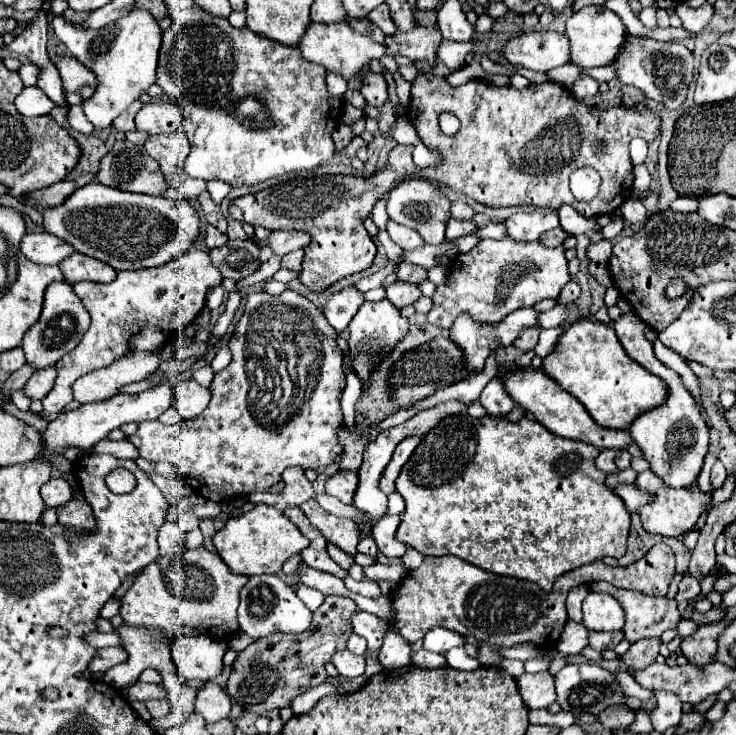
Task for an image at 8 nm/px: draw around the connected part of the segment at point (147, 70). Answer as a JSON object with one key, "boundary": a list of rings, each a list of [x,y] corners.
{"boundary":[[[138,7],[130,11],[130,15],[114,21],[102,29],[76,29],[70,25],[72,37],[62,41],[68,51],[90,69],[96,79],[96,91],[90,99],[84,101],[84,115],[96,129],[110,127],[112,121],[136,99],[140,99],[150,85],[156,83],[156,67],[158,67],[158,51],[162,41],[162,31],[156,19]]]}

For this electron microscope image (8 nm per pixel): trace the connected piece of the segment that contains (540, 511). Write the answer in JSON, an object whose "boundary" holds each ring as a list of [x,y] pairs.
{"boundary":[[[468,413],[444,417],[434,429],[430,429],[430,433],[426,433],[422,437],[418,447],[410,455],[410,461],[406,461],[406,465],[402,467],[402,473],[398,475],[396,491],[404,497],[406,511],[402,513],[396,537],[398,537],[398,541],[414,547],[422,555],[434,555],[434,557],[456,555],[456,557],[460,557],[460,559],[464,559],[464,561],[468,561],[484,571],[508,575],[508,577],[516,577],[516,579],[526,579],[526,581],[540,585],[544,591],[550,591],[556,577],[560,577],[560,575],[564,575],[580,565],[598,561],[602,557],[622,557],[626,553],[630,513],[626,513],[624,501],[604,485],[606,473],[596,469],[596,465],[594,465],[596,455],[598,455],[596,447],[582,443],[582,441],[558,437],[558,435],[550,433],[546,427],[542,427],[538,421],[528,419],[528,417],[522,417],[516,423],[502,419],[502,417],[492,417],[492,415],[472,419]]]}

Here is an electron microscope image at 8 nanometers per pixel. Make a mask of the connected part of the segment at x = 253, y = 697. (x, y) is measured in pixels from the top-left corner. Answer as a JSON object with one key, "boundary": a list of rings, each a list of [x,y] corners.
{"boundary":[[[328,595],[326,599],[328,603],[314,611],[314,621],[306,633],[272,633],[270,637],[254,639],[252,645],[238,653],[226,683],[228,695],[238,705],[256,715],[266,715],[272,709],[290,707],[290,701],[296,695],[302,695],[326,681],[328,675],[324,671],[324,663],[330,661],[332,653],[346,649],[346,641],[352,635],[350,617],[354,609],[358,611],[350,597]]]}

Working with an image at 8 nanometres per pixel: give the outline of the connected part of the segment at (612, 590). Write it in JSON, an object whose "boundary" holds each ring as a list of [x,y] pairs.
{"boundary":[[[606,581],[592,583],[590,591],[602,591],[618,597],[626,613],[624,635],[630,643],[646,637],[660,637],[666,629],[676,629],[678,621],[682,619],[676,599],[670,597],[654,597],[640,591],[618,589]]]}

